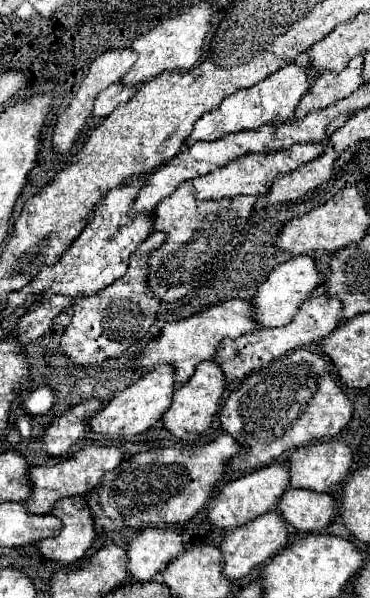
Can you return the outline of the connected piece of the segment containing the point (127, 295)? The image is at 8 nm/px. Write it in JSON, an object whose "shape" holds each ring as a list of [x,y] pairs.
{"shape":[[[151,232],[147,240],[141,242],[137,252],[131,256],[127,274],[123,278],[115,280],[97,294],[87,296],[85,300],[73,304],[71,324],[61,334],[61,354],[67,356],[73,364],[95,366],[109,358],[119,358],[149,334],[149,328],[155,322],[159,300],[149,292],[145,284],[147,256],[151,250],[161,246],[163,240],[165,240],[163,232]]]}

